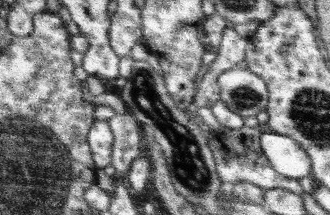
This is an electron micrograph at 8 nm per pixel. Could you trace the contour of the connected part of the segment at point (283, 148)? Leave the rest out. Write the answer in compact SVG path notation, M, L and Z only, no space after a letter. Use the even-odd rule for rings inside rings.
M264 128L259 139L265 157L277 174L300 179L313 173L309 154L294 138Z

